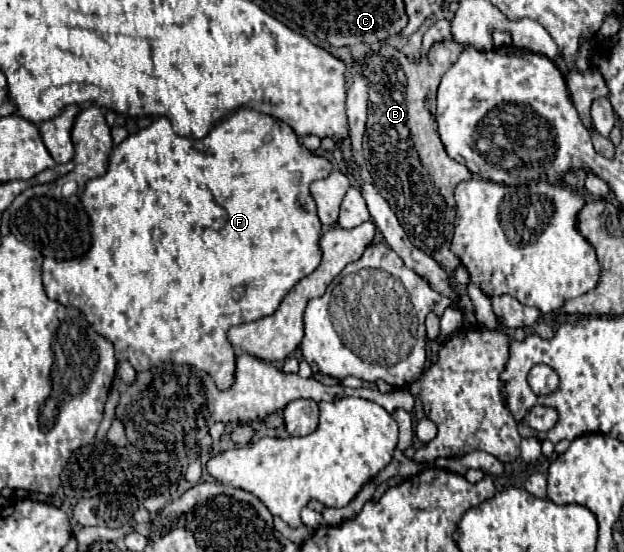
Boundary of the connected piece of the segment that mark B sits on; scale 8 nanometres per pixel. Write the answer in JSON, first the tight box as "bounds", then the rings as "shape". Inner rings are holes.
{"bounds":[353,39,471,271],"shape":[[[449,39],[435,43],[427,55],[411,59],[403,51],[397,51],[397,47],[383,43],[379,49],[369,51],[365,59],[353,57],[369,79],[369,117],[363,143],[365,169],[395,211],[411,243],[447,271],[455,271],[459,265],[459,259],[449,251],[455,219],[453,191],[461,181],[469,181],[471,173],[465,165],[449,159],[437,133],[433,103],[441,77],[463,49],[465,45]]]}

